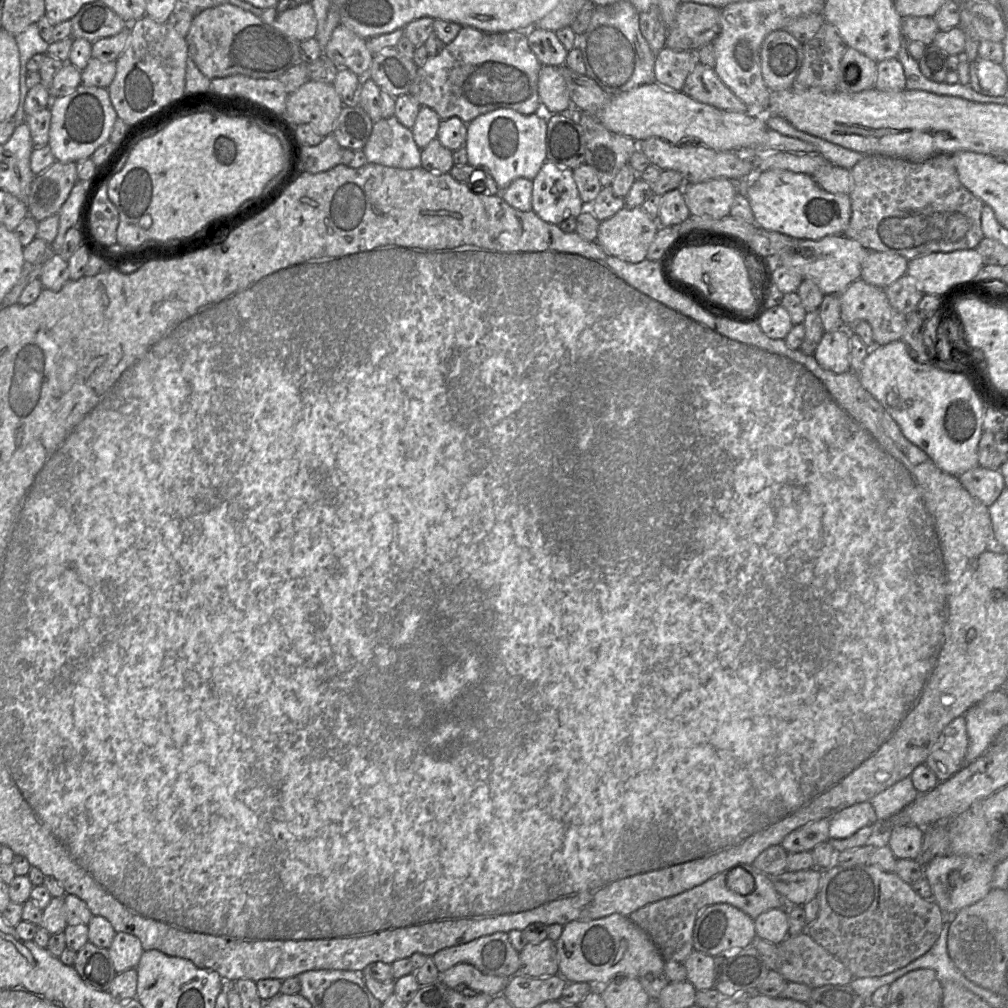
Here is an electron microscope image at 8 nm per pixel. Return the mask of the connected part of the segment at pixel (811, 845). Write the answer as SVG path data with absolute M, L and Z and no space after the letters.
M830 819L808 823L790 833L780 844L788 853L812 851L818 844L829 840Z

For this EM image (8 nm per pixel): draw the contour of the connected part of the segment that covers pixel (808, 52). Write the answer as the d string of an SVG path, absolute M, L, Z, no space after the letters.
M824 22L816 35L803 44L803 62L795 87L836 91L840 61L847 48L837 29Z

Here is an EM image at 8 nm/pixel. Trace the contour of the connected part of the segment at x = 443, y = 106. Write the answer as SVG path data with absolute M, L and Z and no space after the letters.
M464 26L454 40L446 44L443 50L436 56L429 56L427 61L421 67L418 67L416 78L410 88L409 94L414 96L421 106L427 106L433 109L442 119L449 119L451 117L458 117L464 123L468 124L477 116L491 112L497 109L511 109L522 115L535 114L540 106L540 99L538 94L538 77L542 64L531 51L527 41L528 31L509 31L505 33L488 33L482 32L475 28Z

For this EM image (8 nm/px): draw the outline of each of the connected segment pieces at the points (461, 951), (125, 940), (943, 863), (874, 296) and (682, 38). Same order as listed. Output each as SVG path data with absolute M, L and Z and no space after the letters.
M494 933L440 950L432 956L432 959L440 973L457 964L470 964L484 974L512 977L519 971L520 955L509 941L508 933Z
M125 932L115 934L108 951L117 973L136 968L144 952L139 938Z
M947 854L935 857L923 867L923 876L932 890L932 900L946 914L956 914L964 907L983 899L992 889L992 877L997 864L972 856Z
M858 279L839 294L839 299L841 319L845 329L852 330L855 323L866 321L871 326L875 345L885 345L902 338L907 315L899 313L891 307L885 289L872 286L862 279Z
M693 2L681 3L673 26L667 31L665 47L696 52L712 43L720 32L721 9Z

